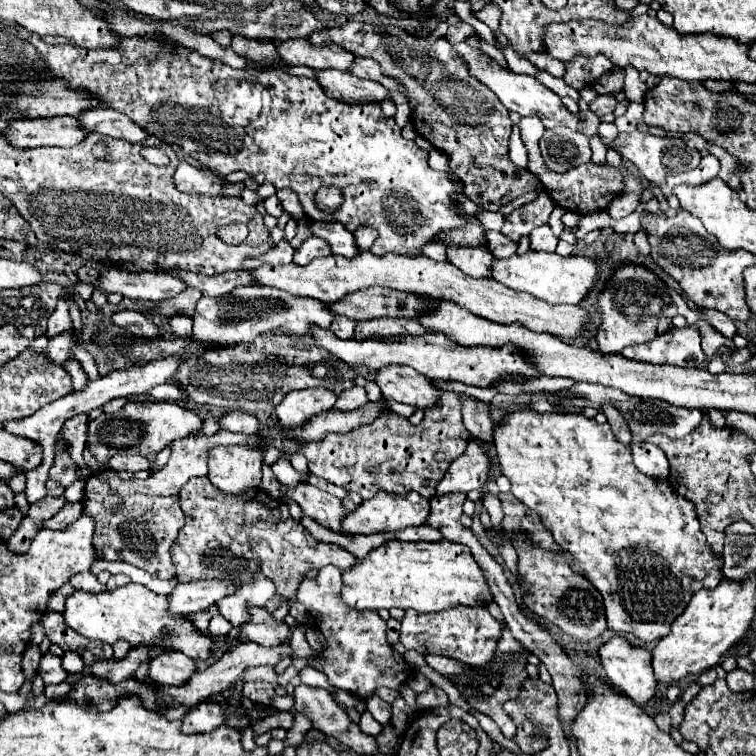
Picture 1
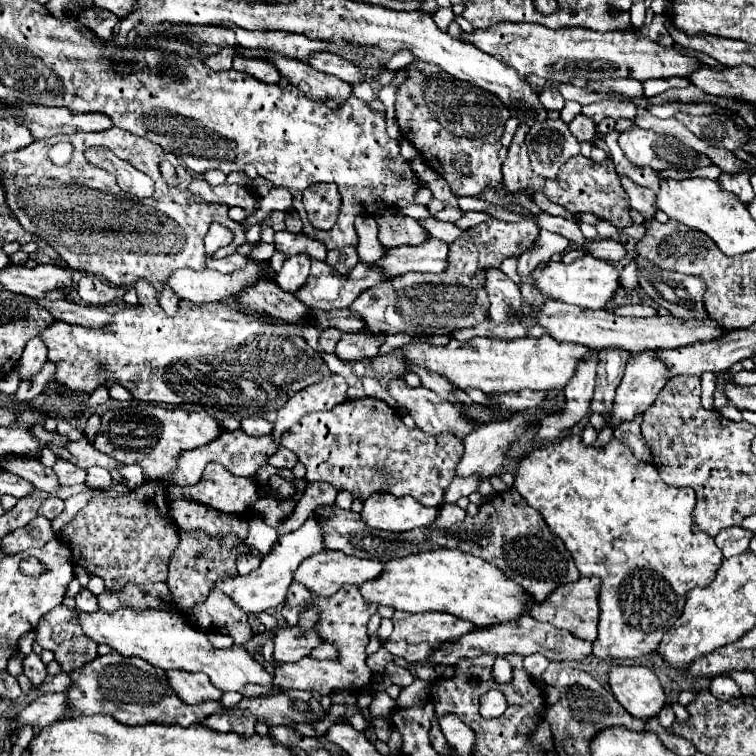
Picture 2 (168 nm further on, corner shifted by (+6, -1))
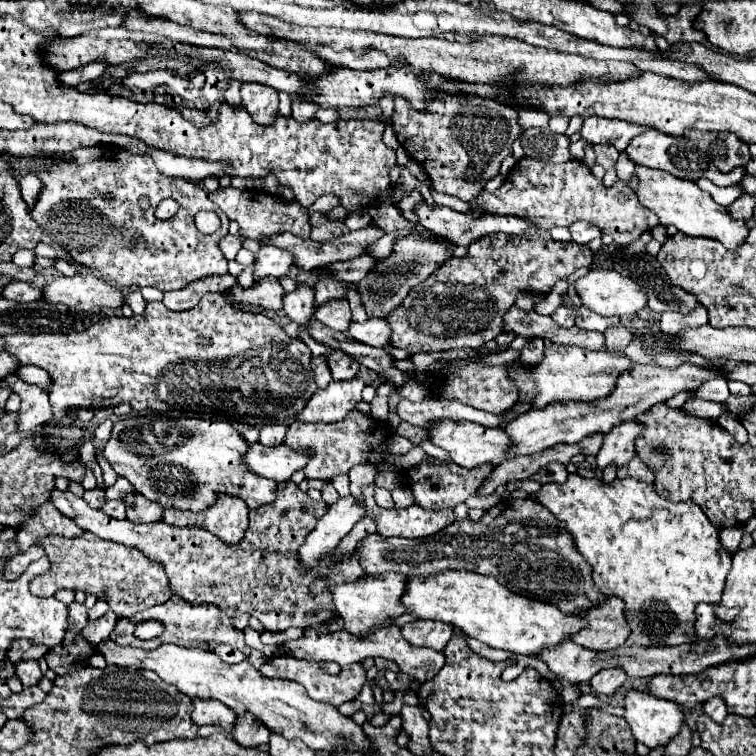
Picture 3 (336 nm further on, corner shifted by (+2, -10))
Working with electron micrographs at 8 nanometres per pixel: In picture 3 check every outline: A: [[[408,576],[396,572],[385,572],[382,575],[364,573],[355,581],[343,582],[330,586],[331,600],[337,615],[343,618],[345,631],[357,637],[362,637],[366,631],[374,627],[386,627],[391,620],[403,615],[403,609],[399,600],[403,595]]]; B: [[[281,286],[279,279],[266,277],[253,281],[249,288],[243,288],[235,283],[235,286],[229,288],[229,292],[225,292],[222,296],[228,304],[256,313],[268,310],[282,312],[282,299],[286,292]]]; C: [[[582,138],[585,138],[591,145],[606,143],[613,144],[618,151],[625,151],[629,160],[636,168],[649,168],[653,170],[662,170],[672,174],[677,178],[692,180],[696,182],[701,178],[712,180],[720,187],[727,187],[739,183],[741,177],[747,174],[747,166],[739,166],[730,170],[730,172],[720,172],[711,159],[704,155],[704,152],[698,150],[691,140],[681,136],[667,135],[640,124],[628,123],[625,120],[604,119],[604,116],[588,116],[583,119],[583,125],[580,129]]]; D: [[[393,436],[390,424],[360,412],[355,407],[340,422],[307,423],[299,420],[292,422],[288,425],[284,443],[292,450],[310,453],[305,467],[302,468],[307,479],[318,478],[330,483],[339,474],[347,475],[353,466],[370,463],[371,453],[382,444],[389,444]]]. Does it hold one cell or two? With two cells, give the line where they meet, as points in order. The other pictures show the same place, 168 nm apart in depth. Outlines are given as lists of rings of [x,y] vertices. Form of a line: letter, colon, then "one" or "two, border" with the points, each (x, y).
A: one
B: one
C: two, border (651, 128), (635, 135), (628, 142), (624, 150)
D: one

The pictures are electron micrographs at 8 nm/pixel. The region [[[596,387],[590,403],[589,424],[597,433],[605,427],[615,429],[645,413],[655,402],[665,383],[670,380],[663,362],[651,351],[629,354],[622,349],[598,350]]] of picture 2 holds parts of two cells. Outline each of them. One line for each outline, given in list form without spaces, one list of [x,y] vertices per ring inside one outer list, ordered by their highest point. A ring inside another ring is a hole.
[[[622,349],[598,350],[598,365],[594,397],[590,412],[606,414],[611,410],[617,387],[621,384],[630,354]]]
[[[643,351],[640,354],[630,354],[623,378],[621,378],[621,384],[617,387],[615,397],[612,400],[611,410],[608,410],[606,414],[590,412],[589,424],[599,433],[605,427],[614,430],[621,423],[633,421],[645,413],[648,407],[651,407],[669,380],[670,378],[665,373],[664,363],[656,359],[654,353]]]

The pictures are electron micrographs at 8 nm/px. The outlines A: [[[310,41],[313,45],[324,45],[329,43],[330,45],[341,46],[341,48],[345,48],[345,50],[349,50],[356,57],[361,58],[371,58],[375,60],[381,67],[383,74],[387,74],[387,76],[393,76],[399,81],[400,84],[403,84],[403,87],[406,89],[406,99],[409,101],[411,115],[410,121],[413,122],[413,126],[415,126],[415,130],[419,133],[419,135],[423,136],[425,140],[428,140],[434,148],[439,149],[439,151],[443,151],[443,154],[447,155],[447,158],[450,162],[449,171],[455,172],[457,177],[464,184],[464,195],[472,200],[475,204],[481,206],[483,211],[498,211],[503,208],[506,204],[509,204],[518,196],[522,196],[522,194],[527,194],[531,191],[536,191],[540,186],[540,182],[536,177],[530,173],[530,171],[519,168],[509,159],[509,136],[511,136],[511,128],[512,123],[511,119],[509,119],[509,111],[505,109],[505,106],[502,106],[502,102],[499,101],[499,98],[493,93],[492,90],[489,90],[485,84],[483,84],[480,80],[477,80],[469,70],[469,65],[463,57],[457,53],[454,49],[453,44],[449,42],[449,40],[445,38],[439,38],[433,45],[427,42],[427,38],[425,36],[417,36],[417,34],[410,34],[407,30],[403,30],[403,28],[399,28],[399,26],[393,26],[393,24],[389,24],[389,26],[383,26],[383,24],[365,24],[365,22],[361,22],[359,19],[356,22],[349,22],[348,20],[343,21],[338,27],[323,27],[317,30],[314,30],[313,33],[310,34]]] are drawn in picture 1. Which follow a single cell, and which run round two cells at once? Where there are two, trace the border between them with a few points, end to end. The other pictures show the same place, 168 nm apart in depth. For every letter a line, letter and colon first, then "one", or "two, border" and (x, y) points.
A: one

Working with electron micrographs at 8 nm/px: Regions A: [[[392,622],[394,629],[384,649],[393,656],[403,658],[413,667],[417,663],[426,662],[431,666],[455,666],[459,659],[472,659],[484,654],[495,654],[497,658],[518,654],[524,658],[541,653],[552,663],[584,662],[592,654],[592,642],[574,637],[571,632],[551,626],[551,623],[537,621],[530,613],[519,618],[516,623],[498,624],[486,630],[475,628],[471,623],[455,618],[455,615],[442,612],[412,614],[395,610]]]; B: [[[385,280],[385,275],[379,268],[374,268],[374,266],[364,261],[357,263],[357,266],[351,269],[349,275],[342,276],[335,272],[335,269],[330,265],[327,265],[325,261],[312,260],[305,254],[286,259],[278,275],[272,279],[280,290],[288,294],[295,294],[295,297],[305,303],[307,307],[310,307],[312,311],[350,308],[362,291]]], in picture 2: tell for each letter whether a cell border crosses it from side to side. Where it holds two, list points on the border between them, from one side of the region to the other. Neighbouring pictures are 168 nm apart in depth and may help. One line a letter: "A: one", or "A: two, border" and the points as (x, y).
A: two, border (476, 628), (457, 638), (441, 643), (426, 658), (427, 661)
B: two, border (311, 259), (305, 284), (297, 294)

